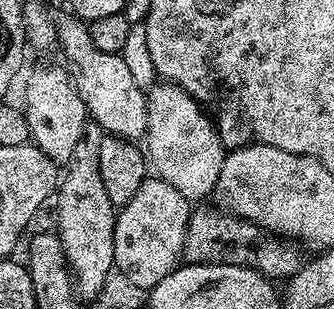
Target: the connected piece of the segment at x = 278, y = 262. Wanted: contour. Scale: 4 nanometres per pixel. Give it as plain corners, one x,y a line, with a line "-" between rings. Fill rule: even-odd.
194,208
190,212
181,252
181,261
184,264
245,265
270,279
291,278
306,265
306,250
298,242
268,233
263,227
242,217
235,217
232,213
213,209

